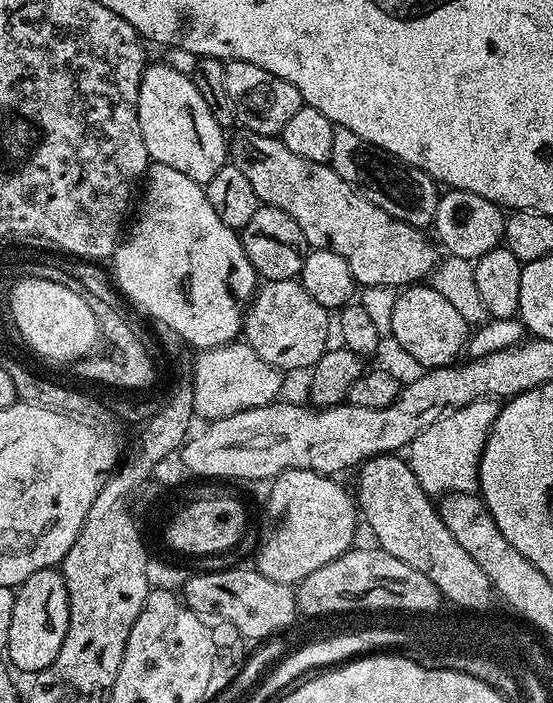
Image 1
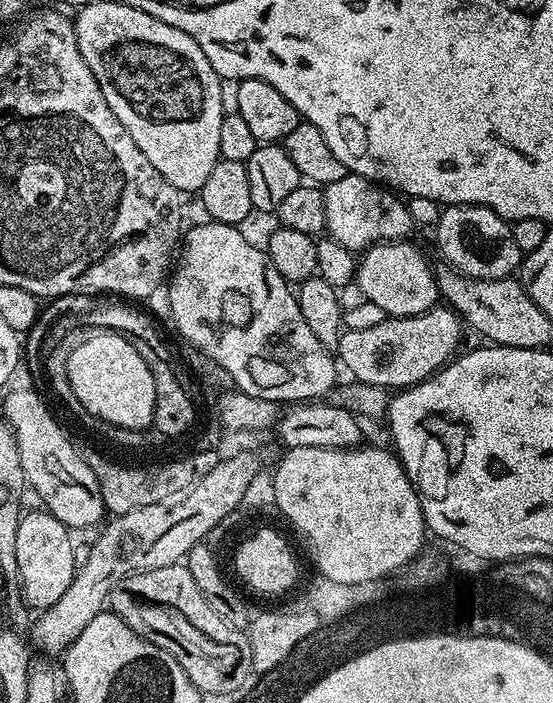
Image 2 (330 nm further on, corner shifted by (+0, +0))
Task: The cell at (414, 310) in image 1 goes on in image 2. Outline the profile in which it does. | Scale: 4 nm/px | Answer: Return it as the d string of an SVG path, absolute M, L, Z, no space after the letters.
M412 242L376 244L359 257L354 281L370 302L382 306L389 316L420 316L437 307L440 289L436 286L433 265Z

